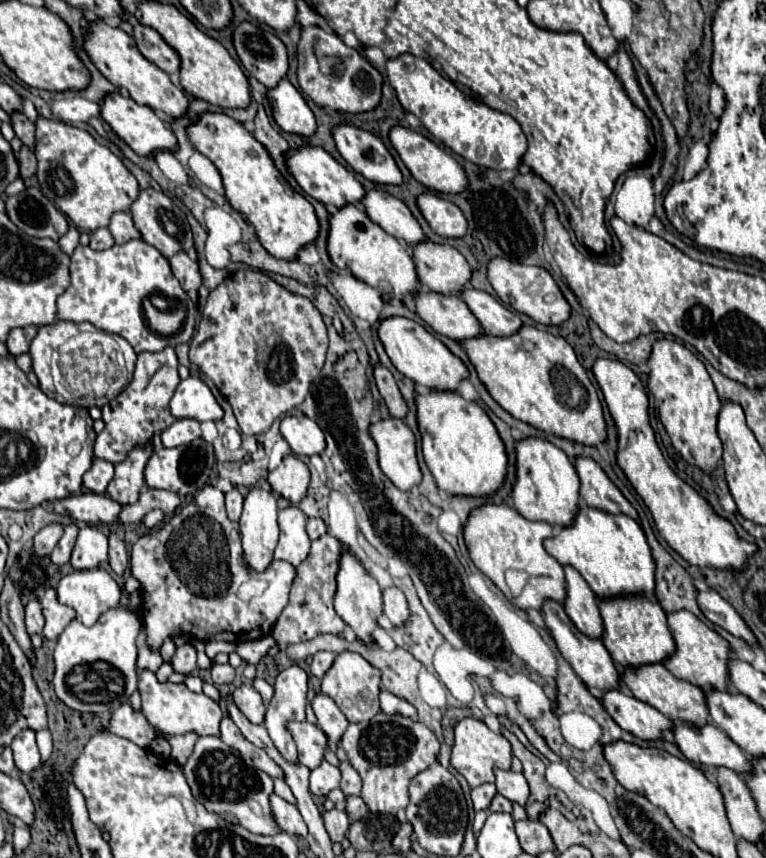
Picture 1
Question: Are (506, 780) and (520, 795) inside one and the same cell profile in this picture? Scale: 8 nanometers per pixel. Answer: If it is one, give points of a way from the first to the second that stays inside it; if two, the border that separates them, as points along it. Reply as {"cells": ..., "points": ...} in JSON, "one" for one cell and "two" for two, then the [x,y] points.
{"cells":"one","points":[[514,792]]}

